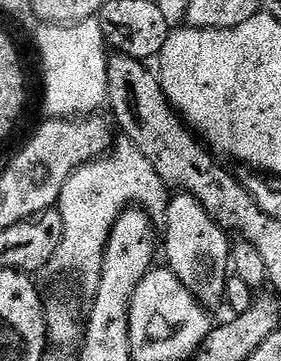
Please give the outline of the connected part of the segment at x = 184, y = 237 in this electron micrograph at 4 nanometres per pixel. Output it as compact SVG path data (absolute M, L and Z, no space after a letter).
M180 192L179 194L173 195L171 199L169 199L168 203L164 205L164 210L162 213L162 219L164 219L164 244L162 240L162 256L164 252L164 260L163 263L168 267L170 271L176 275L178 278L178 282L182 282L182 286L186 286L186 290L190 290L192 292L192 297L201 304L204 305L205 308L212 310L215 309L215 304L218 306L224 304L224 291L226 290L226 281L230 275L230 236L229 233L225 232L223 228L220 228L215 222L214 218L210 218L210 214L206 214L206 210L202 206L200 202L189 192Z

